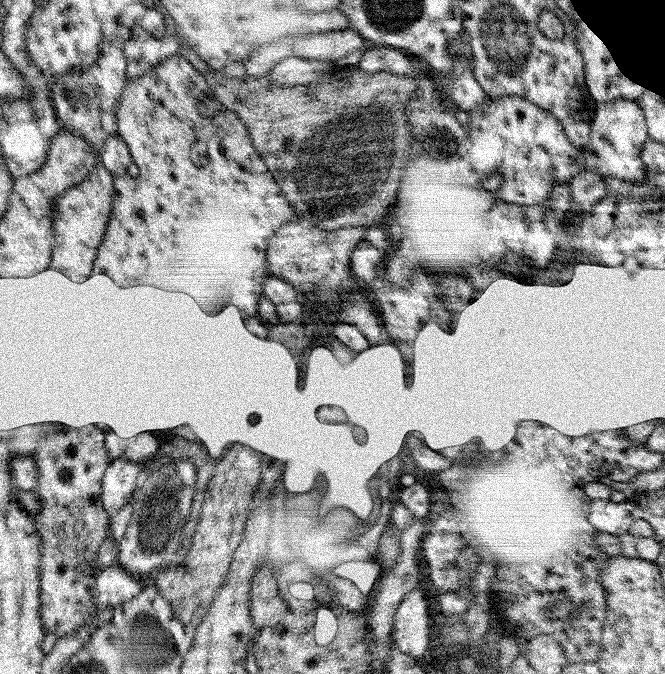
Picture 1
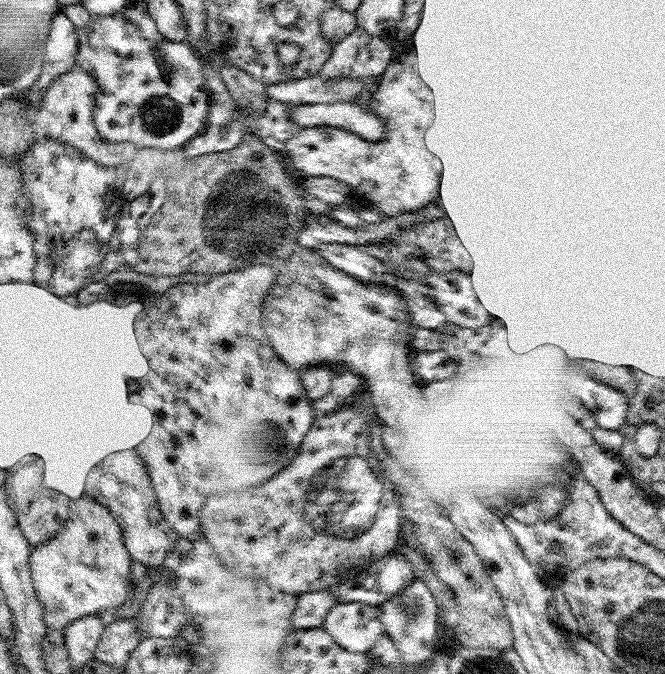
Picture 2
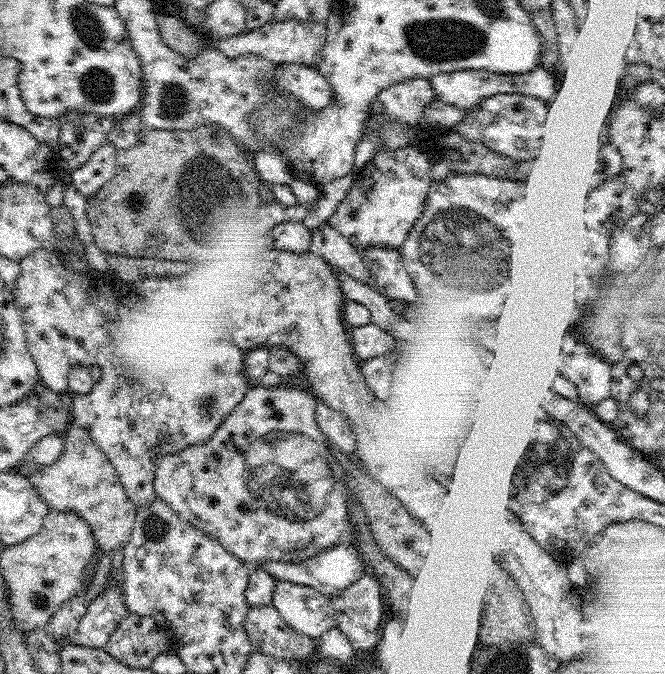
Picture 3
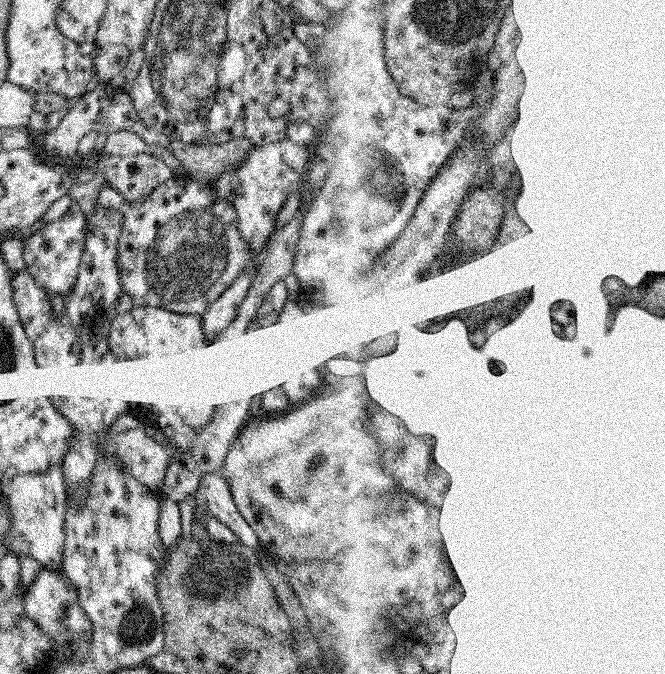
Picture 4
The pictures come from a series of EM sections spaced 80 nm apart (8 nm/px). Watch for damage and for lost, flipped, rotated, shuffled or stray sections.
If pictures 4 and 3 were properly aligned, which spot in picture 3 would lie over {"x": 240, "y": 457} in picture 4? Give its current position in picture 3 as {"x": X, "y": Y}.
{"x": 316, "y": 265}

